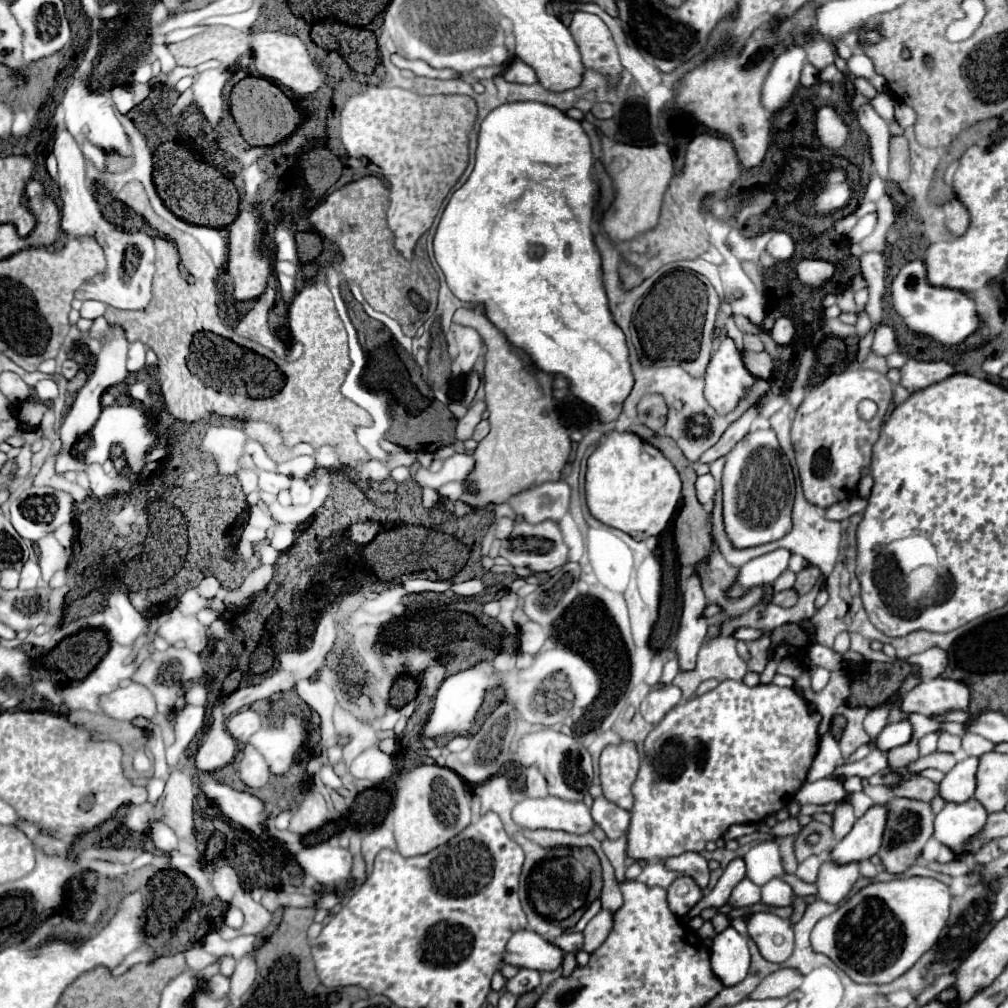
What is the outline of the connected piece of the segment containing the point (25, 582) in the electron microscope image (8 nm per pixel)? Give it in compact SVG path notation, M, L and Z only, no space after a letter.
M25 562L23 570L21 570L19 588L21 588L21 590L31 590L31 588L35 588L35 586L37 586L39 578L41 578L41 572L39 572L39 564L27 564L27 562Z

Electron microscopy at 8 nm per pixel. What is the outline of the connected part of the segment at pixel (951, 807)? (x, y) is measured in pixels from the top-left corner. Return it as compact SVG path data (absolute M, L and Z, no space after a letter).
M977 800L963 804L945 804L935 818L933 838L955 852L955 858L965 858L975 852L973 840L987 824L987 812Z

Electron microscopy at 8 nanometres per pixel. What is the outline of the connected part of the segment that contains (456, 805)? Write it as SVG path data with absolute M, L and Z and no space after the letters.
M437 764L419 766L395 780L393 816L397 850L403 856L419 856L443 846L461 830L465 830L471 822L471 804L463 780L453 770Z

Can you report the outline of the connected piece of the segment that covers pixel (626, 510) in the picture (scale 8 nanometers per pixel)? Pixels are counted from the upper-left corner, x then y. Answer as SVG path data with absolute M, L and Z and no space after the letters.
M609 432L605 442L589 456L587 460L587 506L589 512L603 524L623 530L635 540L645 540L649 536L659 536L671 521L679 507L682 495L682 483L673 464L651 444L643 442L637 434L629 432Z

